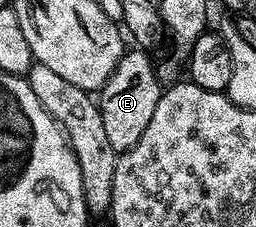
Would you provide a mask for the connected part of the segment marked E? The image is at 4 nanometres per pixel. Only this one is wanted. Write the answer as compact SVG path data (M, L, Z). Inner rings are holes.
M145 50L126 51L115 66L111 78L99 92L103 126L111 146L119 154L135 146L135 142L143 138L143 130L147 130L147 122L151 122L151 114L155 114L155 106L159 106L163 84L158 80L157 69L154 61L149 61L149 56L150 53Z

